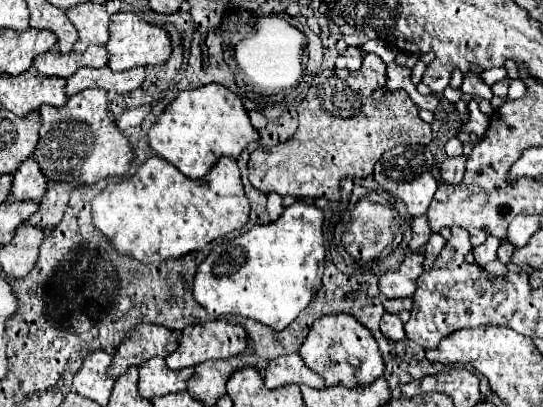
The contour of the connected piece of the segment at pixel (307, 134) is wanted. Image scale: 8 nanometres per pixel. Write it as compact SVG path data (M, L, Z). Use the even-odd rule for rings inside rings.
M366 53L364 63L360 69L332 69L322 71L316 75L314 85L310 87L306 99L298 105L298 129L294 137L274 147L256 147L250 153L248 169L250 169L250 183L262 193L278 193L282 197L324 197L330 201L340 199L340 181L344 177L370 177L374 171L374 163L382 157L384 151L392 149L394 145L428 145L432 139L432 129L418 117L418 105L408 97L406 91L396 89L388 91L388 75L386 63L374 55ZM376 89L382 89L382 99L376 101L372 95Z

